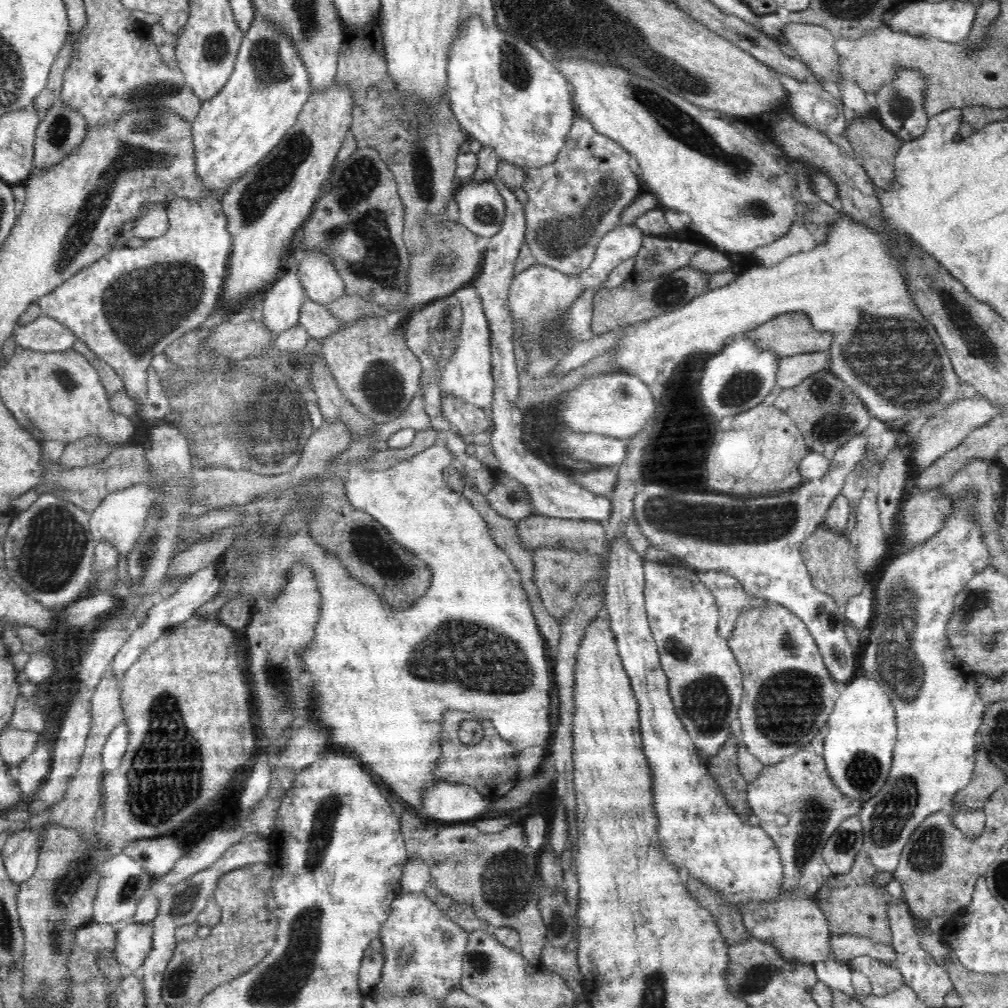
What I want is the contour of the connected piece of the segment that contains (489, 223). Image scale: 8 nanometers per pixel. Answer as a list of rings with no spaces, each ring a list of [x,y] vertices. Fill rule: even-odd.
[[[462,181],[462,186],[455,190],[454,198],[457,202],[457,214],[459,222],[468,230],[476,233],[478,236],[496,236],[504,224],[506,216],[506,203],[504,197],[498,191],[498,187],[492,181],[486,182],[468,182]]]

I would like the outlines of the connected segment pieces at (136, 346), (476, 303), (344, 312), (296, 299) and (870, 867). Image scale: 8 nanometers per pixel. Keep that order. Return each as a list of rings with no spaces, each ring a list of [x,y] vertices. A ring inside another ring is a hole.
[[[204,197],[203,199],[176,199],[167,204],[167,217],[169,220],[168,230],[155,239],[148,239],[138,248],[124,247],[122,249],[114,249],[107,255],[102,256],[96,262],[89,264],[88,267],[82,268],[64,284],[60,284],[56,290],[49,292],[47,296],[41,297],[38,300],[41,312],[45,316],[50,316],[63,324],[68,330],[74,333],[78,341],[84,342],[88,348],[102,359],[106,364],[109,364],[122,379],[125,391],[129,398],[134,400],[137,405],[144,405],[148,396],[148,366],[151,365],[152,358],[164,353],[165,349],[185,336],[188,332],[196,330],[210,316],[220,304],[220,296],[222,296],[222,288],[224,288],[224,280],[228,276],[229,256],[231,255],[231,240],[230,233],[227,229],[227,218],[223,213],[222,198]]]
[[[472,284],[460,288],[456,294],[460,300],[463,319],[461,332],[457,338],[457,348],[448,360],[442,376],[440,376],[440,392],[452,393],[460,397],[465,404],[474,404],[482,410],[491,408],[493,404],[495,380],[492,372],[492,333],[490,333],[487,317],[480,304],[479,296]]]
[[[348,294],[342,296],[340,300],[328,304],[325,308],[329,310],[332,317],[339,318],[346,323],[364,316],[382,316],[385,318],[390,314],[380,305],[370,303],[360,296]]]
[[[296,271],[281,274],[266,292],[262,323],[272,335],[283,334],[299,324],[300,308],[308,296]]]
[[[863,848],[855,857],[856,860],[854,860],[850,872],[833,875],[819,891],[820,896],[817,898],[818,906],[828,919],[828,926],[833,935],[856,935],[869,938],[875,943],[890,943],[892,945],[891,940],[893,936],[889,927],[889,918],[886,910],[888,910],[890,903],[898,900],[889,894],[887,886],[880,887],[876,885],[874,876],[876,873],[879,874],[878,869],[872,864],[870,855]]]

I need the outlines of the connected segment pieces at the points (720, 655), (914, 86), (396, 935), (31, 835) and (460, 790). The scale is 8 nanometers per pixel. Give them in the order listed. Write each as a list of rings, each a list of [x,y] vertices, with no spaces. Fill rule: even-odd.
[[[644,563],[645,611],[655,643],[660,653],[662,668],[669,680],[669,693],[676,714],[684,723],[687,733],[699,753],[716,756],[732,734],[731,724],[738,719],[738,710],[743,700],[742,671],[727,638],[718,634],[719,612],[712,591],[700,581],[698,573],[682,564]]]
[[[903,69],[899,71],[894,80],[890,80],[888,84],[884,84],[878,92],[876,92],[877,106],[874,108],[876,116],[878,116],[882,125],[886,127],[892,134],[896,135],[903,142],[914,140],[922,136],[927,129],[929,116],[926,114],[925,100],[923,92],[925,91],[925,80],[922,73],[914,69]]]
[[[401,892],[392,901],[391,911],[386,922],[379,932],[379,939],[383,946],[384,966],[381,979],[373,988],[374,997],[389,999],[400,995],[409,995],[415,990],[424,991],[424,995],[438,999],[439,1001],[457,988],[462,980],[462,960],[468,946],[468,932],[453,922],[424,892]],[[445,932],[451,934],[451,938],[444,939]]]
[[[44,828],[40,830],[16,831],[7,838],[1,850],[1,855],[7,870],[7,877],[12,880],[14,885],[19,886],[22,882],[28,880],[28,878],[32,878],[33,872],[37,867],[39,848],[41,845],[41,832],[43,830]]]
[[[436,782],[422,795],[422,804],[426,808],[426,817],[442,824],[465,824],[477,820],[491,805],[491,799],[480,795],[476,789],[448,782]]]

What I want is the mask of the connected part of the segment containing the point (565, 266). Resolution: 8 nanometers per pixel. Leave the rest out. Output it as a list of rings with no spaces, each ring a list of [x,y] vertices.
[[[576,116],[556,160],[538,168],[524,168],[528,180],[524,180],[523,190],[529,198],[525,204],[525,241],[536,264],[570,277],[578,277],[590,267],[602,237],[620,225],[620,214],[624,208],[642,194],[638,177],[630,169],[629,158],[629,152],[620,144],[596,131],[589,120]]]

